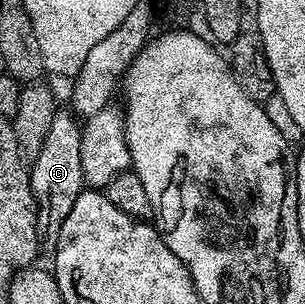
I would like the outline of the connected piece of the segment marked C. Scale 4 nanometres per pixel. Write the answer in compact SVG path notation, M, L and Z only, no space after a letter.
M56 113L46 133L46 140L42 143L42 150L30 162L32 195L36 201L36 228L40 249L44 252L55 251L58 232L62 232L62 224L66 224L66 216L70 216L74 200L78 200L81 190L86 186L82 176L81 129L81 123L71 113Z

